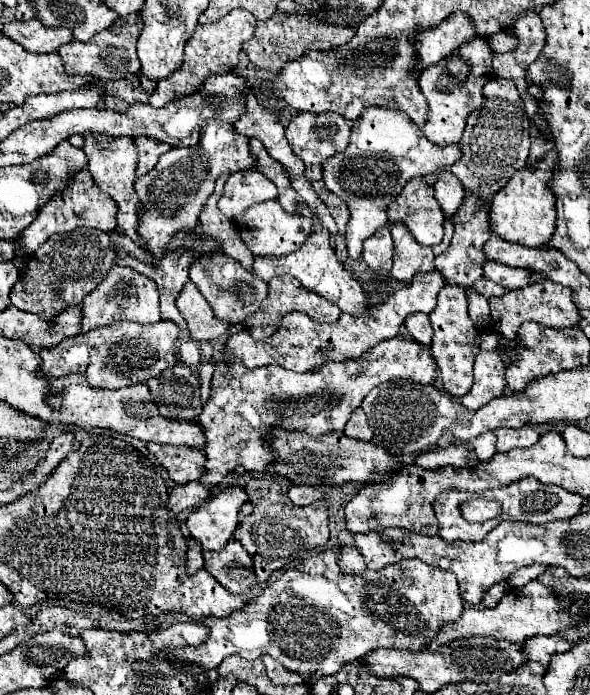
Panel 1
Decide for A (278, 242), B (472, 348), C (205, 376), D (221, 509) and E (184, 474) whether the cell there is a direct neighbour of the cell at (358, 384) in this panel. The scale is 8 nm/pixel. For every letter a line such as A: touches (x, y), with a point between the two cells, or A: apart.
A: apart
B: touches (435, 363)
C: touches (211, 382)
D: touches (197, 506)
E: touches (203, 472)

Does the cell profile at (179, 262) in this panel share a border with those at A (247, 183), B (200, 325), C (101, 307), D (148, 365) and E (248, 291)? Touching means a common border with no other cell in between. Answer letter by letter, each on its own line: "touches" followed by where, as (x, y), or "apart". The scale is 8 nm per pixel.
A: apart
B: touches (179, 310)
C: touches (154, 282)
D: touches (175, 323)
E: touches (188, 269)

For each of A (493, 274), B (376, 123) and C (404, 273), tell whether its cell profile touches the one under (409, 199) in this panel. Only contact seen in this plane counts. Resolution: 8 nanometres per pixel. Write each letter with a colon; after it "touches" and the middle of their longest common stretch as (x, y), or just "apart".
A: apart
B: touches (397, 194)
C: touches (411, 233)

